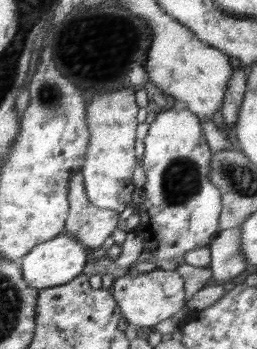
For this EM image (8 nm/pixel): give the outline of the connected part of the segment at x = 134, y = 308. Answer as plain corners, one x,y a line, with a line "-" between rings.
156,268
145,273
126,273
116,279
112,286
113,294
124,311
125,320
135,326
161,326
162,320
171,320
176,312
186,305
184,280
174,268

